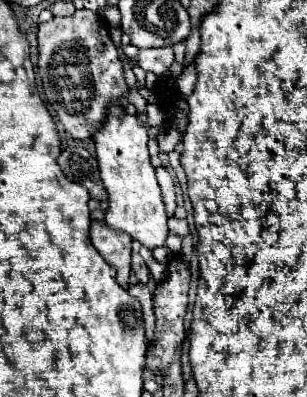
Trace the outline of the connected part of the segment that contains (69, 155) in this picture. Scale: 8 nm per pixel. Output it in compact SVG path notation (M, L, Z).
M83 145L67 147L59 155L59 167L71 181L85 187L91 193L91 197L95 197L99 201L107 201L107 191L101 183L93 151L85 149Z

